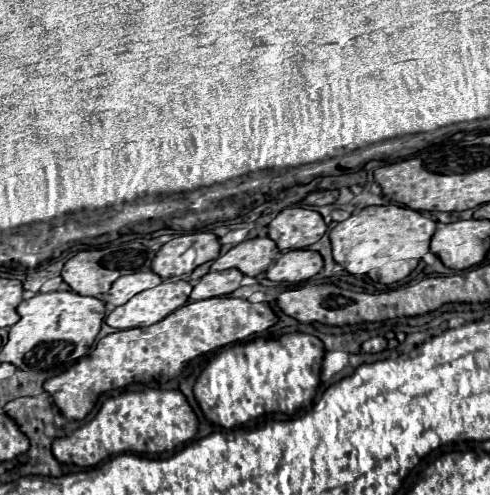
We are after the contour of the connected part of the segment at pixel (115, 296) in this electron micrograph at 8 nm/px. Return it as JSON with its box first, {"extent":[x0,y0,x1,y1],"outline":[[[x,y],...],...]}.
{"extent":[103,270,163,306],"outline":[[[147,270],[147,272],[133,272],[133,274],[127,274],[127,276],[121,276],[113,282],[111,290],[103,296],[105,302],[111,302],[113,306],[121,306],[125,302],[129,302],[129,298],[133,298],[135,294],[147,290],[147,288],[153,288],[157,284],[161,284],[163,280]]]}

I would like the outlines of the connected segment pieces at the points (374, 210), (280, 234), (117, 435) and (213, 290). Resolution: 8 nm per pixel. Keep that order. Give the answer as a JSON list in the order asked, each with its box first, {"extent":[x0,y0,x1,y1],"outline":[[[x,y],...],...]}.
[{"extent":[329,204,435,284],"outline":[[[397,204],[367,206],[353,212],[345,222],[339,222],[329,232],[333,244],[333,258],[349,274],[367,276],[375,282],[393,284],[407,278],[419,260],[429,252],[431,236],[435,234],[435,220],[421,212]]]},{"extent":[269,208,327,250],"outline":[[[285,208],[269,224],[269,238],[279,250],[307,248],[315,244],[327,232],[317,210],[309,208]]]},{"extent":[53,387,199,468],"outline":[[[148,387],[141,392],[123,392],[119,396],[107,398],[91,422],[83,424],[73,434],[53,442],[53,454],[63,464],[71,462],[81,468],[91,468],[121,452],[173,452],[195,438],[197,426],[199,420],[181,390]]]},{"extent":[191,270,243,300],"outline":[[[223,270],[223,272],[209,272],[205,274],[191,292],[191,300],[207,300],[215,296],[233,294],[241,286],[243,274],[239,270]]]}]

